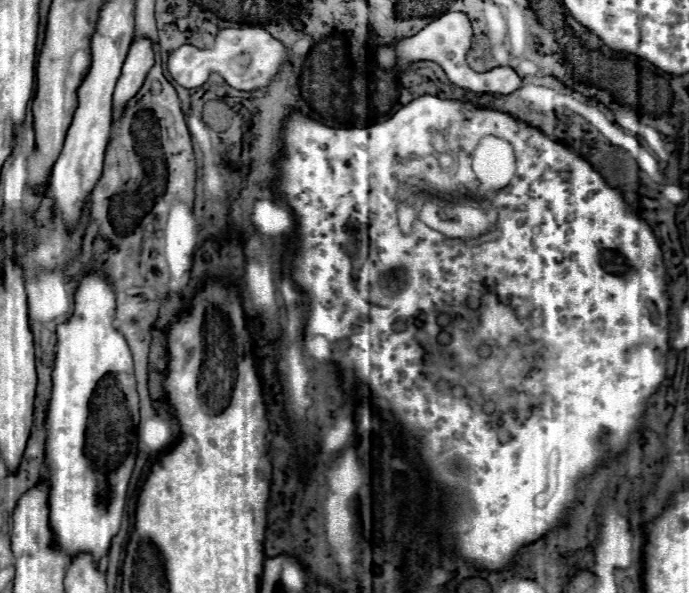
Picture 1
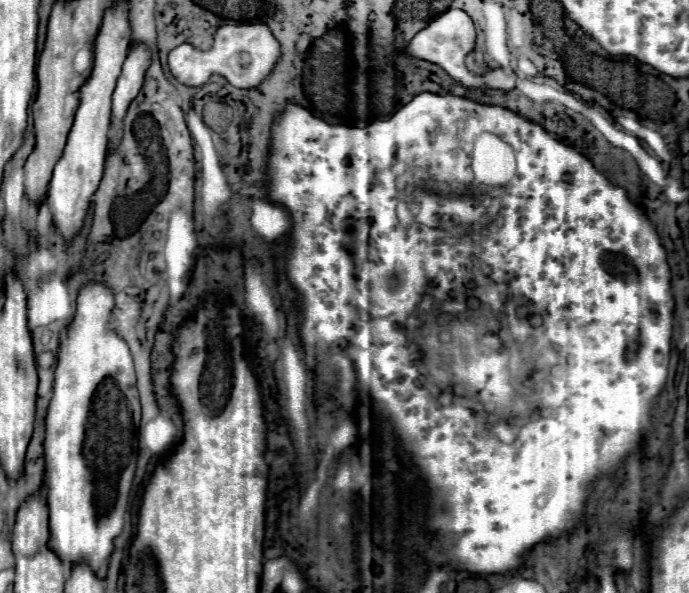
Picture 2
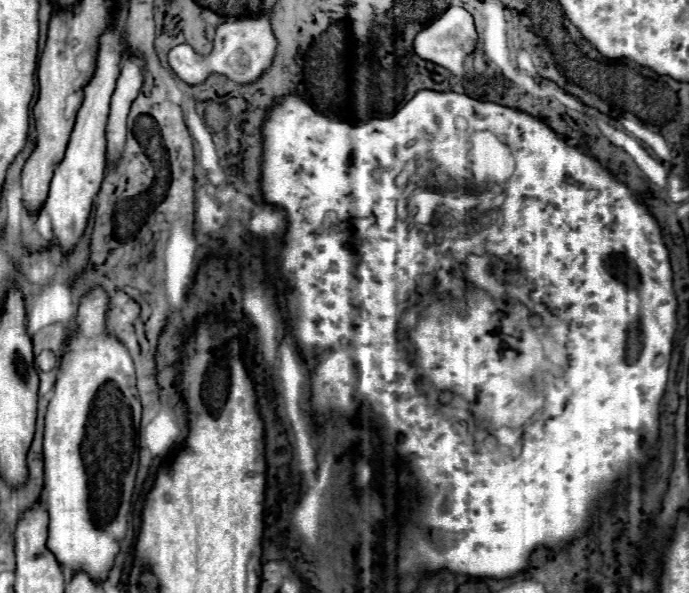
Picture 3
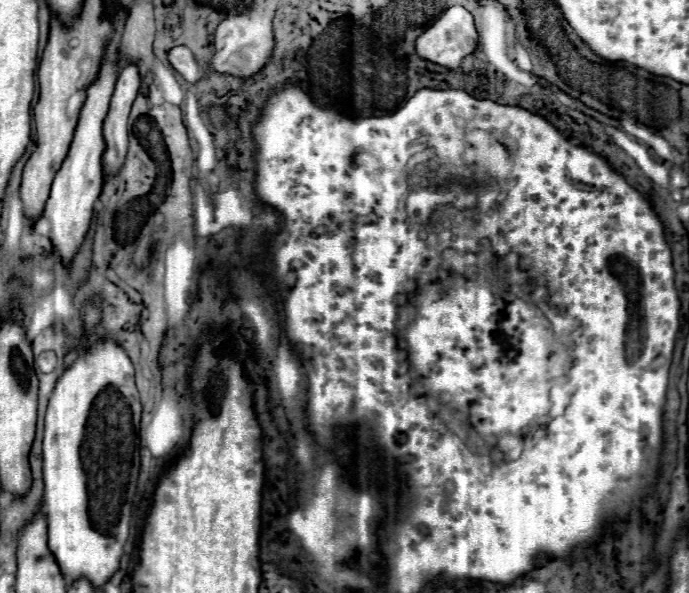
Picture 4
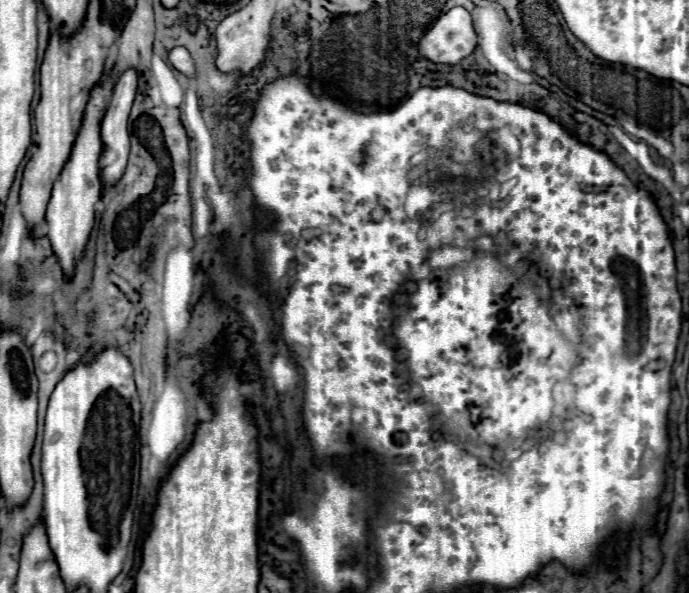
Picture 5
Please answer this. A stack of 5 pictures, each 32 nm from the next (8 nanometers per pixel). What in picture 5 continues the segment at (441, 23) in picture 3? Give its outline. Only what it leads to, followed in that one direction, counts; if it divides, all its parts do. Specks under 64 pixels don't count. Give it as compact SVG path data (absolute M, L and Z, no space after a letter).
M456 6L438 18L432 30L418 44L420 54L432 62L458 64L476 48L476 34L470 14Z

